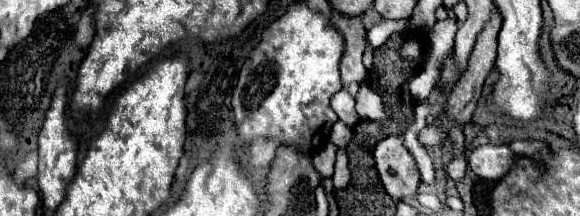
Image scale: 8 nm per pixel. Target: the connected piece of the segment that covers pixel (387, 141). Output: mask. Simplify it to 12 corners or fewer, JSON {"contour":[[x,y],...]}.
{"contour":[[400,136],[374,148],[388,196],[416,194],[420,172]]}

